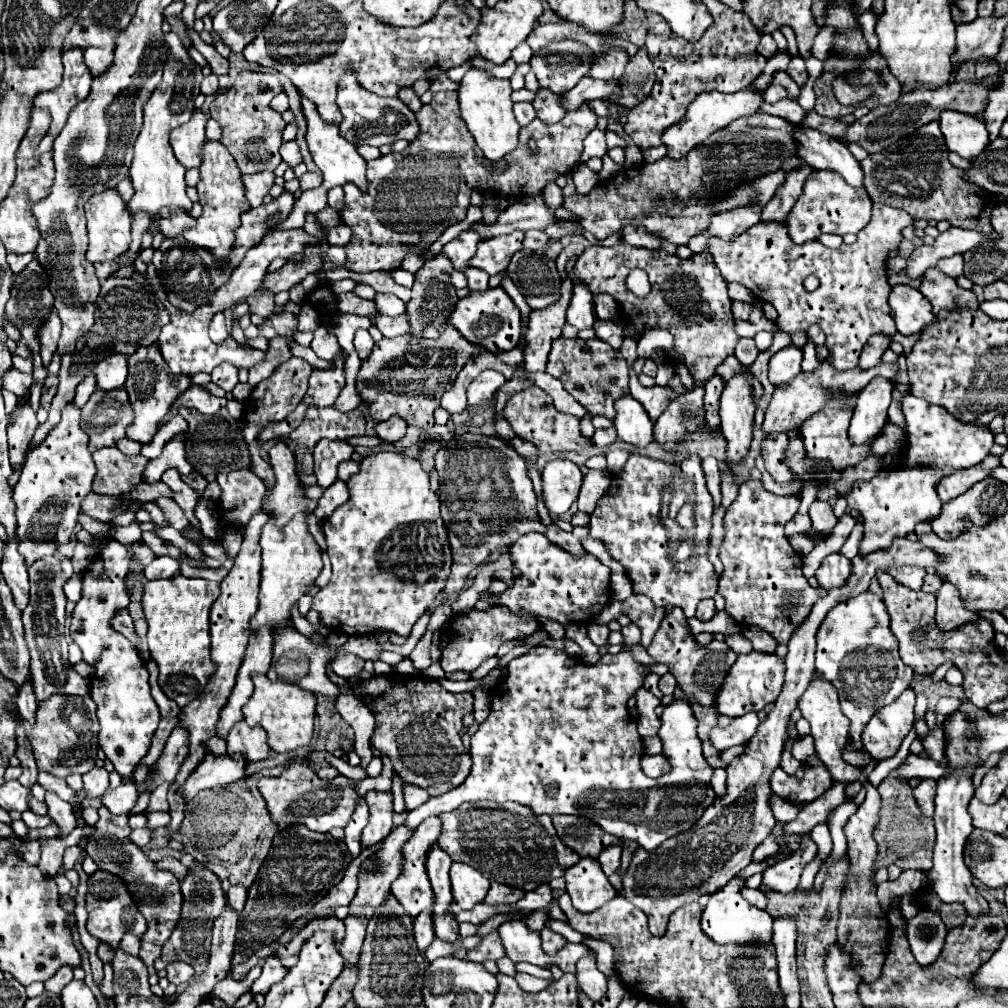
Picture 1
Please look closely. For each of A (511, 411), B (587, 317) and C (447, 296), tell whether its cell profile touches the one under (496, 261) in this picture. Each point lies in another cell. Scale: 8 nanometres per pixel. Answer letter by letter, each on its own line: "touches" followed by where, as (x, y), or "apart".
A: apart
B: apart
C: apart

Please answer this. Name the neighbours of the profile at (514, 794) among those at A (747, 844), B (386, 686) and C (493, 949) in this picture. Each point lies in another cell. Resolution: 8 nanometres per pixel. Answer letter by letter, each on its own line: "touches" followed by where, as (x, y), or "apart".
A: touches (679, 832)
B: touches (460, 783)
C: apart

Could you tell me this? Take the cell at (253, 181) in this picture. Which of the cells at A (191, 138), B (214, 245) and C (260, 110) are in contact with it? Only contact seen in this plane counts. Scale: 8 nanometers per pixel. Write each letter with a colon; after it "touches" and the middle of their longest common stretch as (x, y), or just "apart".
A: apart
B: touches (244, 192)
C: touches (257, 171)

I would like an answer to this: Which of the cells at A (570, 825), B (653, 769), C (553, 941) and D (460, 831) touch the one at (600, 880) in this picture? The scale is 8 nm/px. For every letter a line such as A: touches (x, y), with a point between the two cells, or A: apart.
A: touches (589, 858)
B: apart
C: apart
D: touches (571, 865)

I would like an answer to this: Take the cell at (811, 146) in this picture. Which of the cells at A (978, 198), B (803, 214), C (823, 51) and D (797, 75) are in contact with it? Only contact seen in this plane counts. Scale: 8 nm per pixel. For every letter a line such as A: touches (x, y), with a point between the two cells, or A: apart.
A: touches (863, 175)
B: touches (841, 177)
C: apart
D: apart

